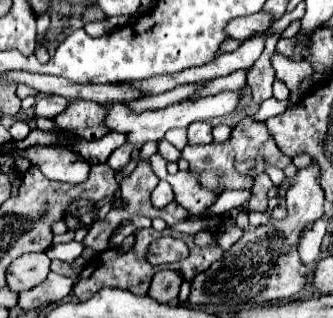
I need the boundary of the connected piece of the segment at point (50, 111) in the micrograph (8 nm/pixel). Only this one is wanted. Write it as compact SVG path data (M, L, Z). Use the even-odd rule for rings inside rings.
M43 96L35 104L35 114L45 118L55 118L65 108L67 108L67 100L63 96Z

